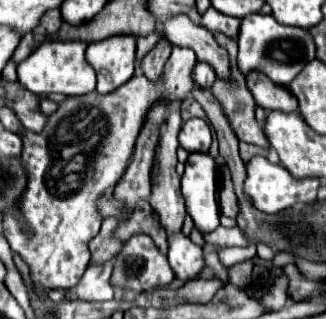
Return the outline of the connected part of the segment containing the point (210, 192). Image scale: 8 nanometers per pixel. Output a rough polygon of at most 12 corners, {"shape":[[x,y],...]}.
{"shape":[[191,153],[181,177],[201,233],[219,227],[217,163]]}

